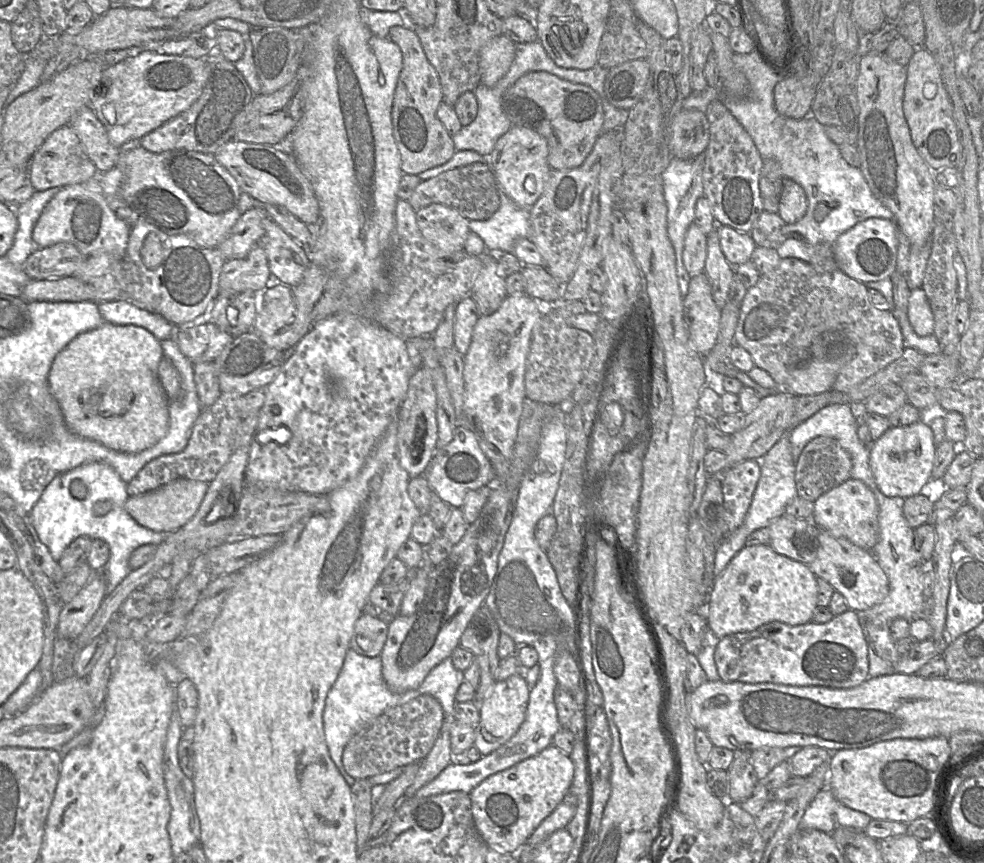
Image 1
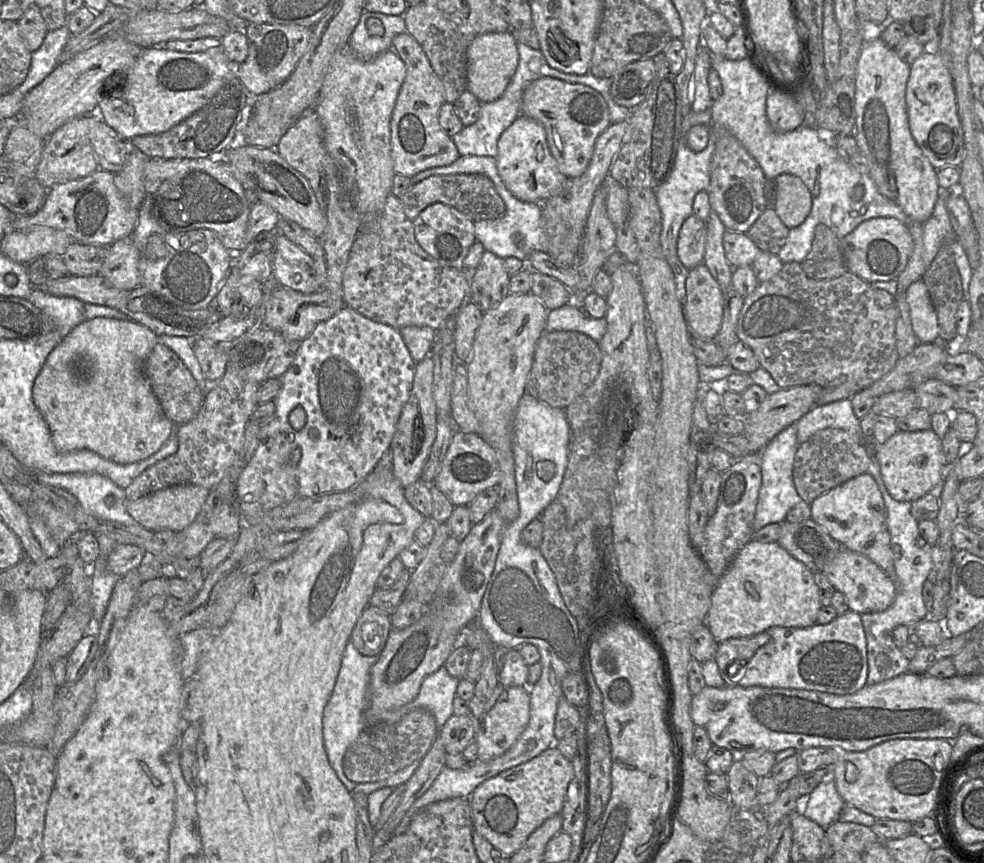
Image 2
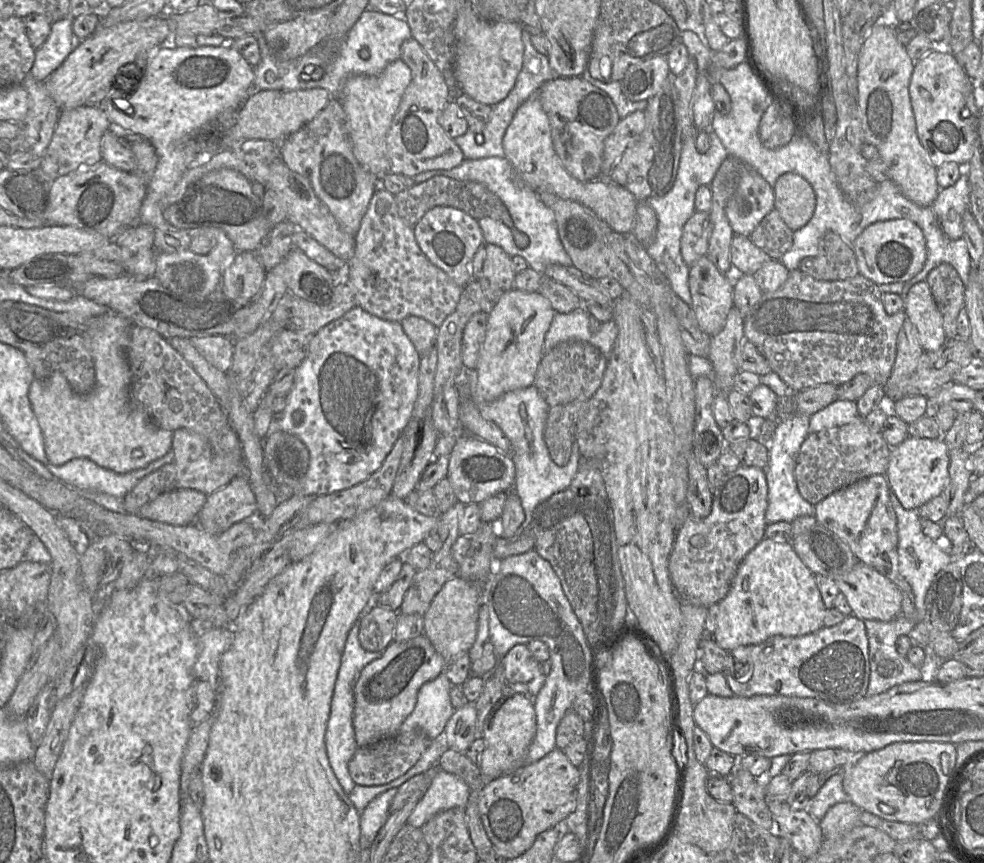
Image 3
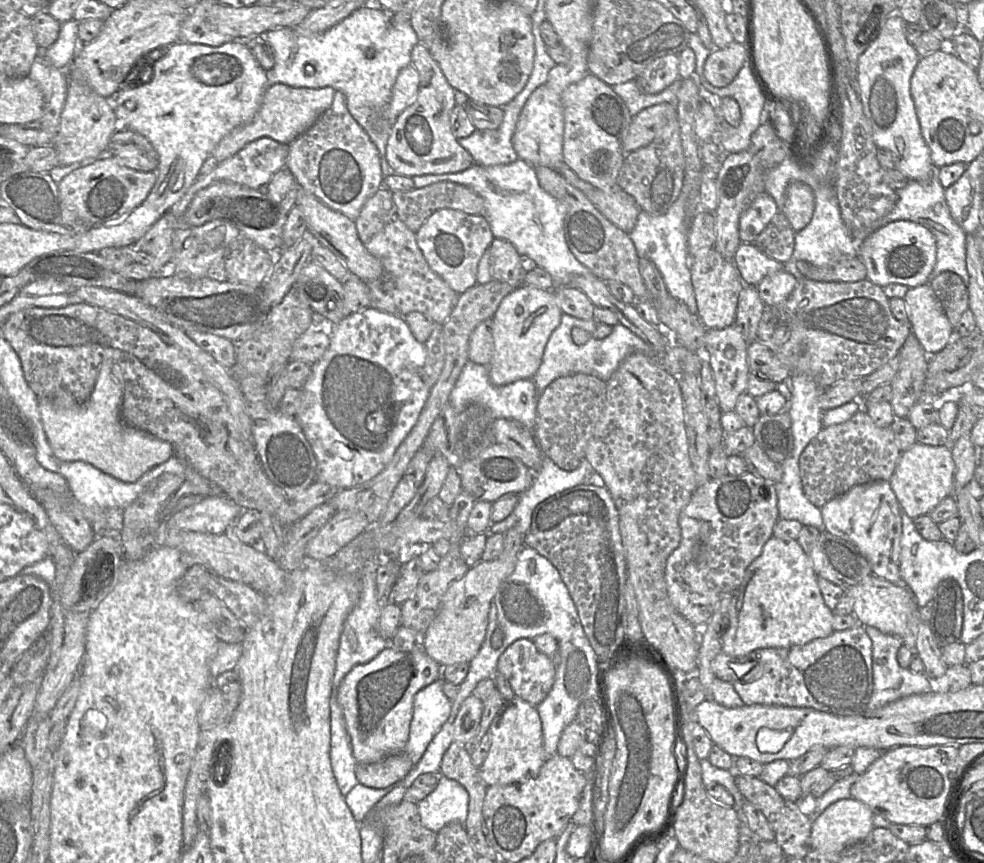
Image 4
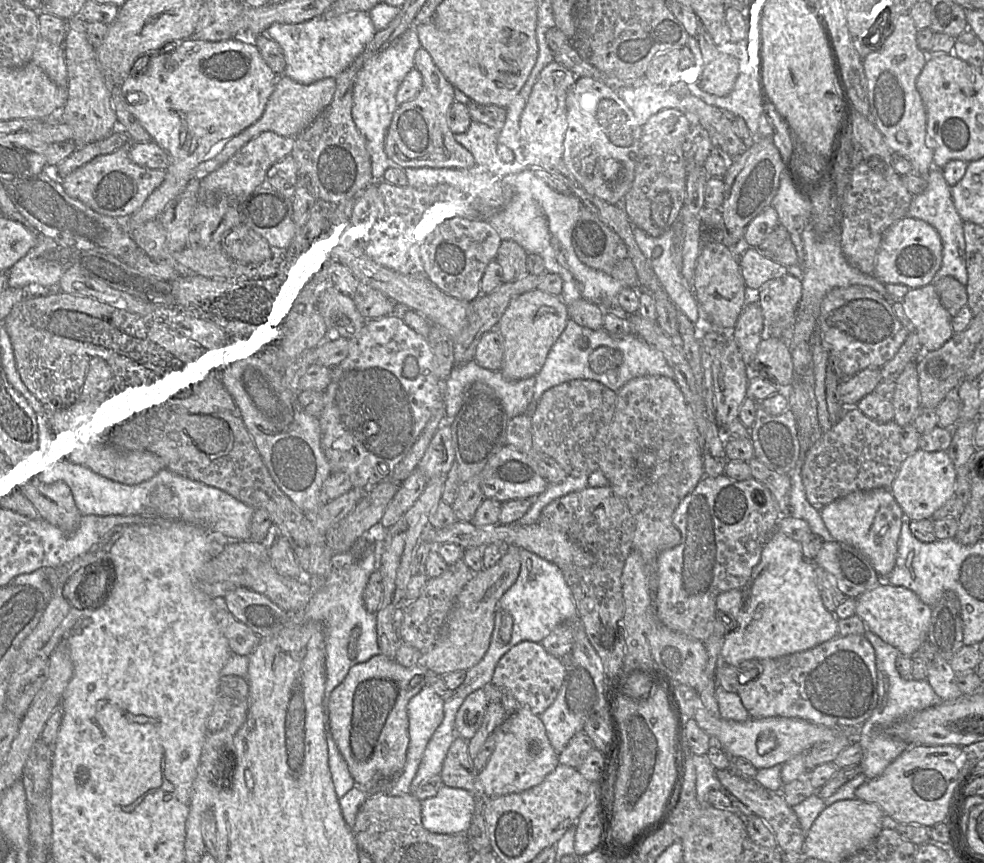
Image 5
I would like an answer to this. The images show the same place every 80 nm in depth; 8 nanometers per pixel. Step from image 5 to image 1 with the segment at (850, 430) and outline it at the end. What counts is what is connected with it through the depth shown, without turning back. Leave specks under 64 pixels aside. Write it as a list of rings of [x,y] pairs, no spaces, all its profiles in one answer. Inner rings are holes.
[[[820,436],[812,439],[803,448],[795,470],[798,495],[814,502],[820,495],[851,477],[852,460],[849,453],[833,438]]]

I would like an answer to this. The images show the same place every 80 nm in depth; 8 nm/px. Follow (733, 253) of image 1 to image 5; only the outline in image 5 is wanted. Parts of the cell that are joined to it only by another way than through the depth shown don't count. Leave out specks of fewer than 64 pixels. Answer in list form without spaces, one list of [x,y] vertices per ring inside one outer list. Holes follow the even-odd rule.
[[[755,247],[746,248],[738,256],[746,286],[760,289],[763,284],[787,273],[785,265],[762,255]]]

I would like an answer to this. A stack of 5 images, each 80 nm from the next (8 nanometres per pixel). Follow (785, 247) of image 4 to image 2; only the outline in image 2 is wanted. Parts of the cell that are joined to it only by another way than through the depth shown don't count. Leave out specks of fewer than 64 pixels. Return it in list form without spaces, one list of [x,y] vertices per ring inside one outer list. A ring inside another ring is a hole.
[[[769,206],[747,234],[761,251],[777,255],[786,243],[789,229],[779,219],[775,209]]]

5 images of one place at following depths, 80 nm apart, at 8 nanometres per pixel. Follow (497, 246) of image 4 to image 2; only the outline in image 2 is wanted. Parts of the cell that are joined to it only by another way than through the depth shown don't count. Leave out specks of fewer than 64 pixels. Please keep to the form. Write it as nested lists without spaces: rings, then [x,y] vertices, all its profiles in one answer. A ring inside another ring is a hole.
[[[485,250],[478,267],[471,273],[469,299],[487,312],[510,294],[510,277],[503,259]]]

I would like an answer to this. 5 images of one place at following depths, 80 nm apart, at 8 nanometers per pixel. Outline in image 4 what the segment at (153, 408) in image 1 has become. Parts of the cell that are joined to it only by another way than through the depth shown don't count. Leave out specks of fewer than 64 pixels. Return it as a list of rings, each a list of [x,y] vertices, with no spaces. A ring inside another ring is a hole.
[[[106,359],[99,369],[93,391],[85,401],[76,401],[65,389],[58,389],[50,398],[39,399],[38,408],[43,428],[54,456],[61,461],[87,462],[102,472],[127,483],[138,480],[151,468],[166,462],[174,454],[171,443],[131,427],[122,420],[123,391],[124,374],[121,367],[113,359]]]

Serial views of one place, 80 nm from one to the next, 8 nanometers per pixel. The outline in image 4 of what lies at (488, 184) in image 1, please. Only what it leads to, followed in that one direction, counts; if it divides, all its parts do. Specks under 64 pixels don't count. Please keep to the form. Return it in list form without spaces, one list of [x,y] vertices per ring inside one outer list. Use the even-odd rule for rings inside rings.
[[[441,181],[422,188],[413,188],[408,191],[395,191],[392,193],[394,203],[397,207],[397,214],[400,220],[414,233],[423,223],[437,210],[450,208],[460,210],[471,215],[483,215],[485,210],[484,200],[467,186]]]

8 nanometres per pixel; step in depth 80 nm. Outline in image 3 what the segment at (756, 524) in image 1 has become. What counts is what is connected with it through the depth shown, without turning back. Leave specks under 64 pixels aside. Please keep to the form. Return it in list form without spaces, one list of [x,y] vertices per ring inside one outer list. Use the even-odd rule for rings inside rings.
[[[794,414],[780,421],[768,445],[769,461],[765,475],[768,485],[768,507],[765,513],[767,525],[776,522],[792,523],[801,516],[815,516],[815,507],[800,494],[796,478],[795,467],[802,443],[809,435],[810,416]]]

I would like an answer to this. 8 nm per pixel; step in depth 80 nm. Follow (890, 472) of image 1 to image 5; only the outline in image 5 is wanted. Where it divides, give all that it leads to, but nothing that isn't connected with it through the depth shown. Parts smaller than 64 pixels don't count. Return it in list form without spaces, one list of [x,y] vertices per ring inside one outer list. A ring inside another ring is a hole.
[[[918,449],[905,459],[890,487],[890,491],[911,521],[931,519],[933,513],[955,497],[957,472],[947,451],[926,452]]]

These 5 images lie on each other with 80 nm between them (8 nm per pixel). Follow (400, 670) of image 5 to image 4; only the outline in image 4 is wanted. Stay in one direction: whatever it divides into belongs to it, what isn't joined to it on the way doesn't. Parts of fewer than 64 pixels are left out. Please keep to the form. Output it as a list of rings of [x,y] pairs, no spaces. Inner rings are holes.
[[[388,645],[375,658],[354,666],[338,688],[337,701],[342,708],[352,752],[359,764],[372,764],[405,751],[413,716],[415,695],[424,687],[439,679],[443,667],[432,659],[423,648],[401,652]]]

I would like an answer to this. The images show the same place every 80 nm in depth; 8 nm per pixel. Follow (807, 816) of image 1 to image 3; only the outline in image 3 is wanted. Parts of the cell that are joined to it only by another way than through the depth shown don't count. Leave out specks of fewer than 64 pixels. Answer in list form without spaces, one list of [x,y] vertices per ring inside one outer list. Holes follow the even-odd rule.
[[[843,771],[830,777],[818,793],[810,799],[806,806],[807,812],[817,821],[821,820],[833,805],[848,801],[843,789]]]

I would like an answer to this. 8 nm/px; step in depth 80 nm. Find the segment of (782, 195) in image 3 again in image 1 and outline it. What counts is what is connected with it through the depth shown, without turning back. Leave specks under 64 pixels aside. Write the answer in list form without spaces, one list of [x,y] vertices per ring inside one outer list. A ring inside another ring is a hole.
[[[783,178],[778,215],[785,224],[799,221],[807,211],[807,197],[803,188],[789,178]]]

